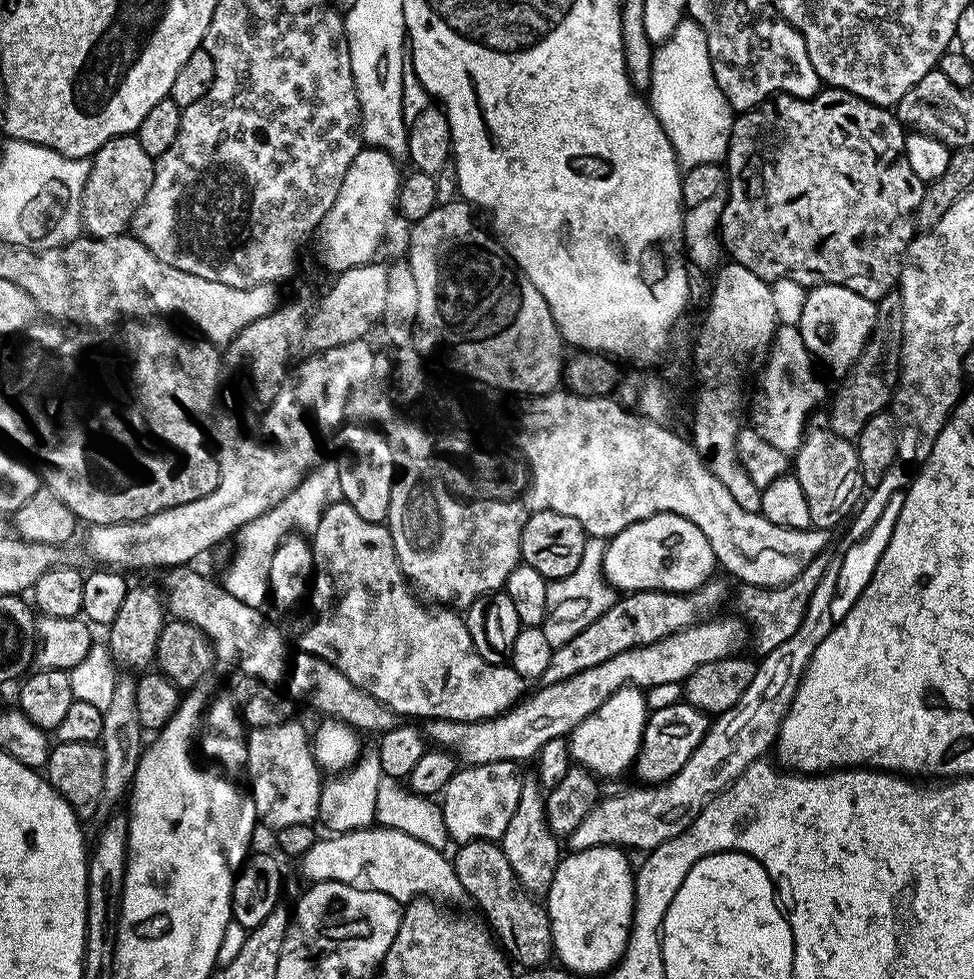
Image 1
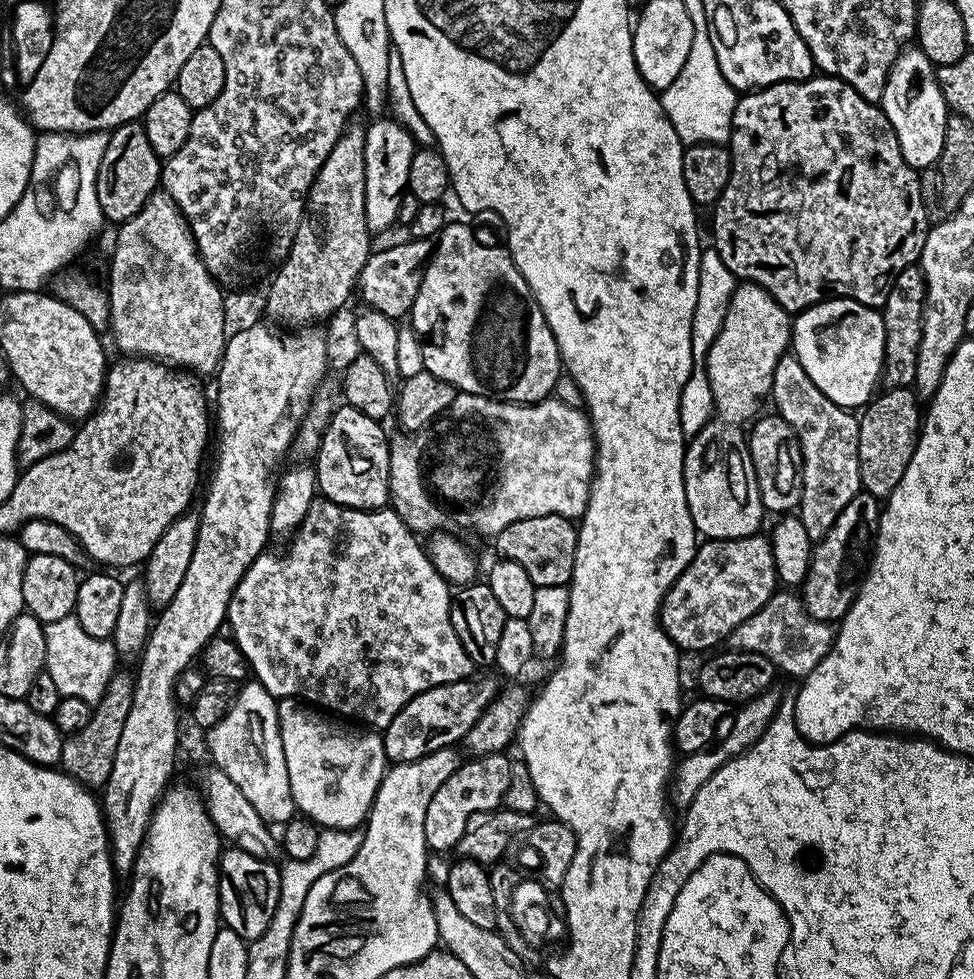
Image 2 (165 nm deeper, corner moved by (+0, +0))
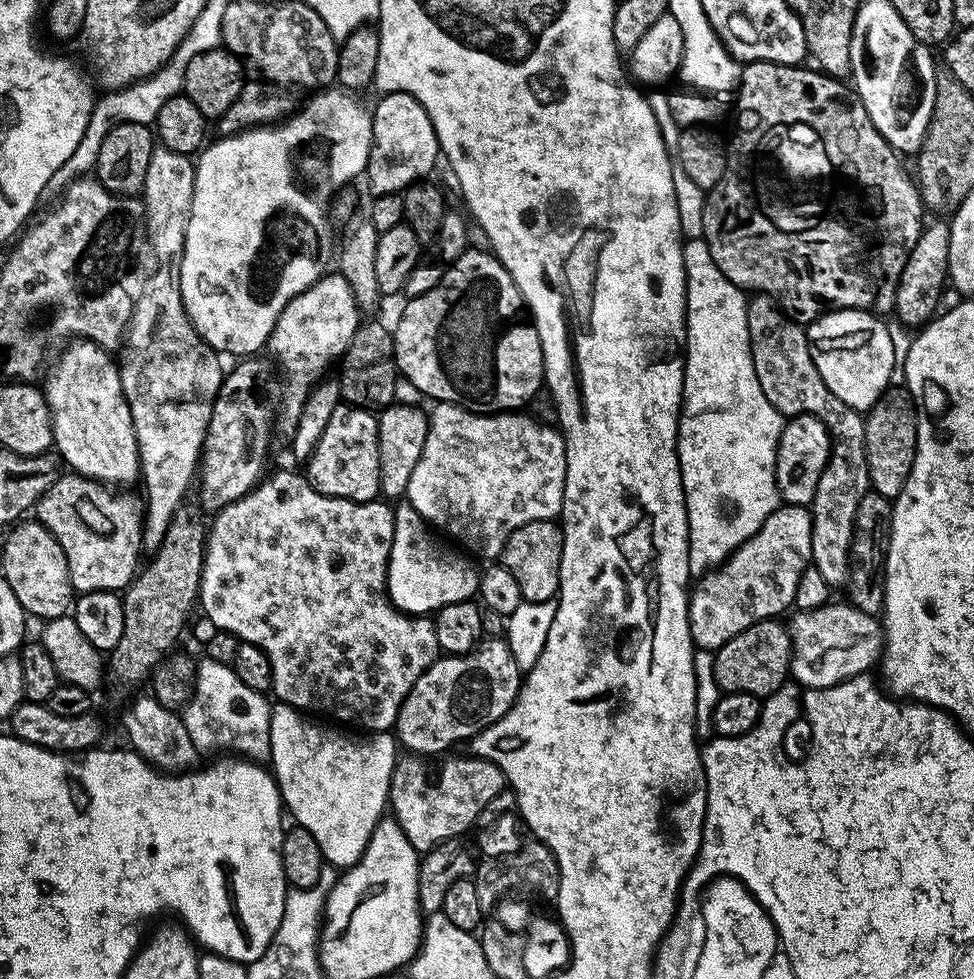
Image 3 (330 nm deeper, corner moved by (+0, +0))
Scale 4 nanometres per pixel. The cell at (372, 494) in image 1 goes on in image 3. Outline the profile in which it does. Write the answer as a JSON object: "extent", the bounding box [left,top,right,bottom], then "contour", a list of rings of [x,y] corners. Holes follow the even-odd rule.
{"extent":[306,402,380,504],"contour":[[[341,402],[330,417],[318,446],[306,462],[306,475],[312,485],[324,496],[337,496],[361,504],[375,500],[380,496],[380,451],[378,450],[378,426],[376,416],[367,408],[354,408],[351,404]]]}

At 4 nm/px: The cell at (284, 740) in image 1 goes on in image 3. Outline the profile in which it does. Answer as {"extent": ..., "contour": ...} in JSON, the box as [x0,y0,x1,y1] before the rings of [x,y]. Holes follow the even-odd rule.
{"extent":[182,658,272,762],"contour":[[[204,658],[196,665],[196,689],[192,700],[182,710],[182,719],[194,746],[201,753],[208,752],[211,748],[229,748],[229,753],[239,754],[241,757],[257,762],[264,762],[272,755],[270,750],[270,714],[272,709],[265,693],[250,690],[242,678],[238,678],[235,667],[219,664]]]}

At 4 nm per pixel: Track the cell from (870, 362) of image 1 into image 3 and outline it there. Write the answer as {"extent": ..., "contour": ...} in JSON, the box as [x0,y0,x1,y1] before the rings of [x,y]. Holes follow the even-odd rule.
{"extent":[894,218,950,326],"contour":[[[936,218],[925,223],[918,242],[914,242],[914,250],[910,250],[910,258],[906,258],[906,266],[902,266],[902,274],[896,287],[894,305],[895,319],[905,326],[923,326],[937,315],[941,307],[940,295],[944,292],[944,284],[949,283],[948,263],[950,262],[950,223],[947,219]]]}

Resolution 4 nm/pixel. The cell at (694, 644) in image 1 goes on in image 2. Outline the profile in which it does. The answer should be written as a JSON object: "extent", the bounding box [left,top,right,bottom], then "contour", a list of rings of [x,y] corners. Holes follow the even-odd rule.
{"extent":[727,590,834,678],"contour":[[[778,590],[758,610],[758,614],[750,614],[742,626],[738,626],[728,635],[727,647],[741,652],[753,652],[762,654],[772,664],[776,665],[781,673],[788,676],[803,678],[826,658],[826,654],[832,648],[834,628],[827,620],[814,618],[806,610],[803,599],[796,596],[792,590]]]}

